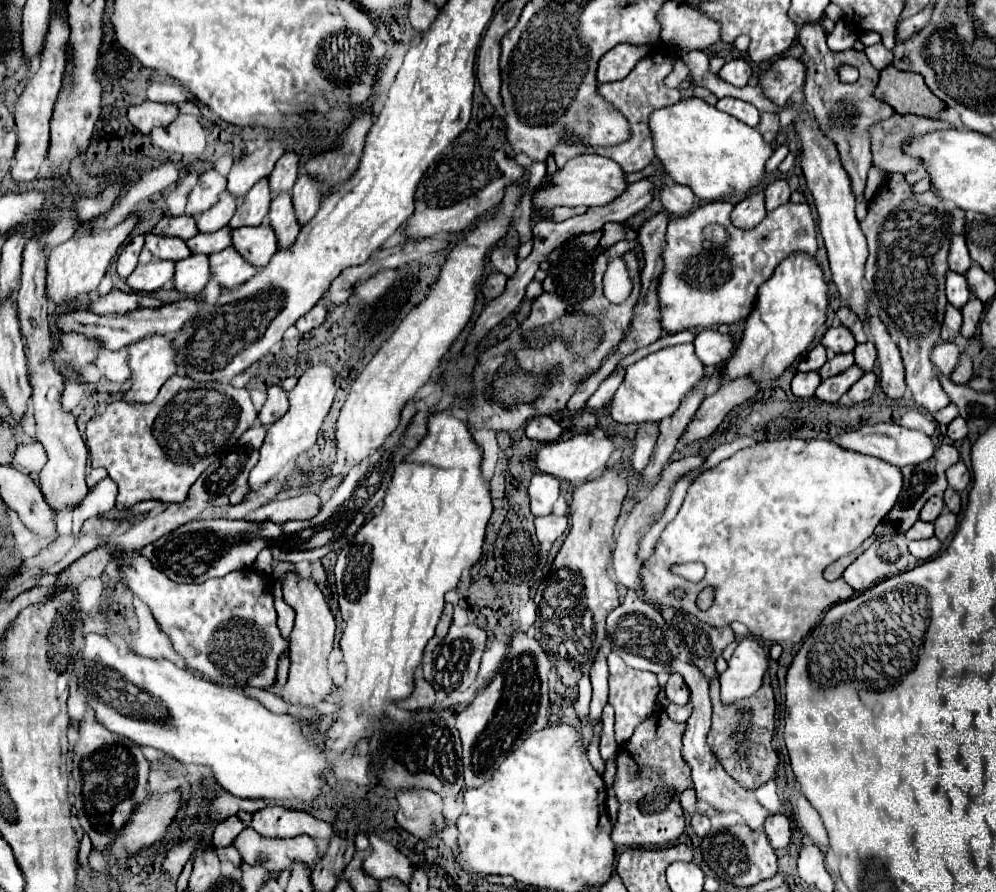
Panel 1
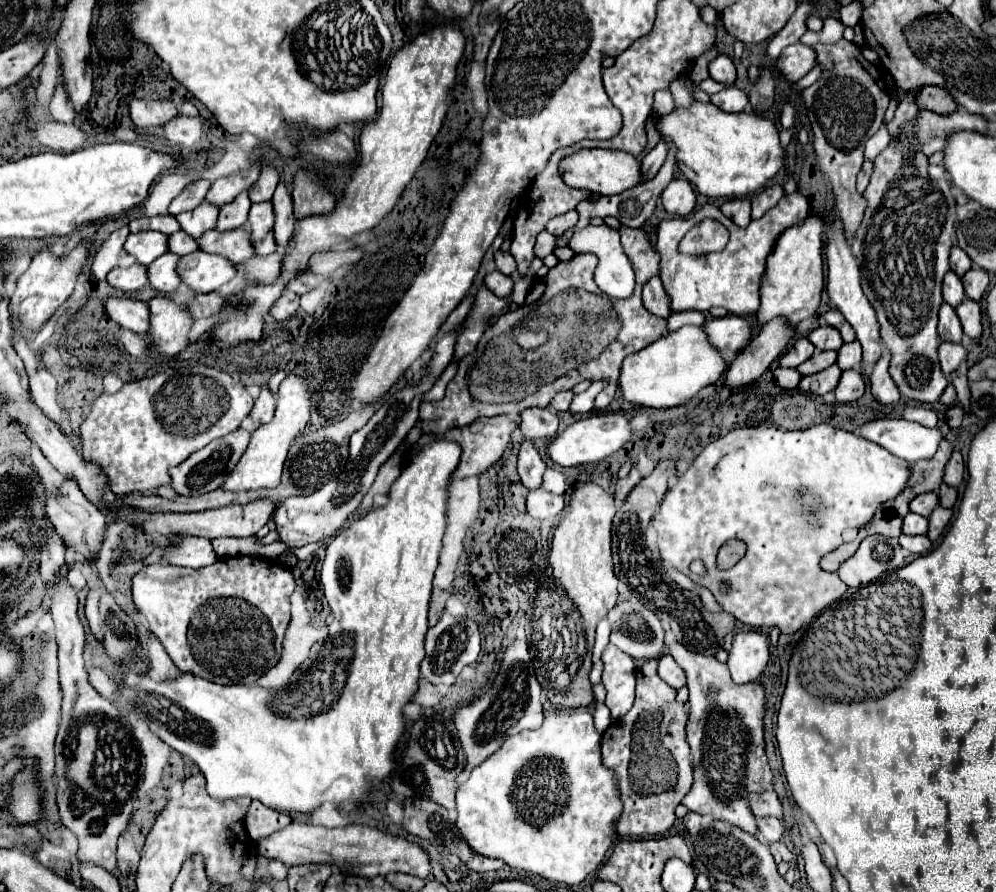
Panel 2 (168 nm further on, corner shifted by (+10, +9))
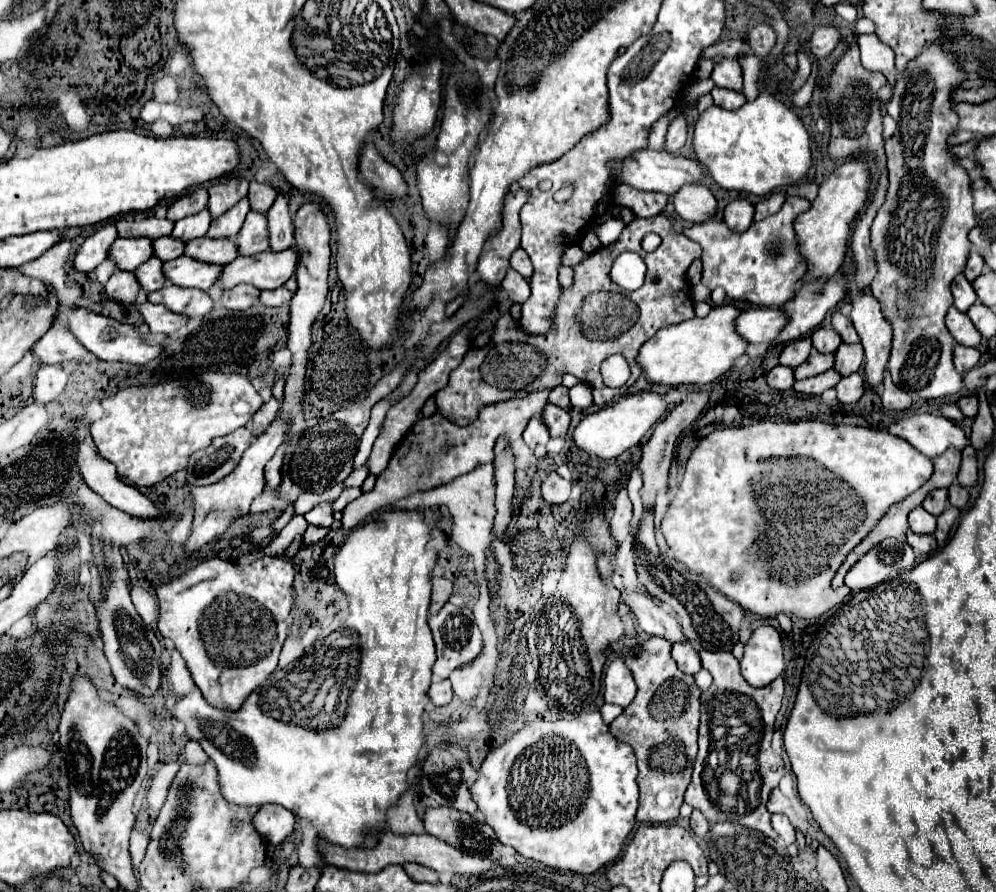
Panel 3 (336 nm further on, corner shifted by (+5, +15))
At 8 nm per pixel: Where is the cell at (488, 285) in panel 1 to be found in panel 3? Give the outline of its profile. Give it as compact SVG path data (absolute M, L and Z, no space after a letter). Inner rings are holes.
M509 269L507 271L507 275L505 275L505 279L503 279L503 291L509 295L509 299L513 301L513 303L523 303L523 301L527 301L529 299L529 293L531 293L531 287L529 287L529 283L527 283L527 279L523 279L521 275L517 275L513 269Z

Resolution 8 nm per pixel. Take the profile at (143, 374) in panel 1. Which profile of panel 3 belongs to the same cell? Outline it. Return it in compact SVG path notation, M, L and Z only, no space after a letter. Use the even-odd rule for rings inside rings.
M165 285L163 289L149 293L147 299L149 303L163 303L169 311L189 317L203 317L213 309L213 301L205 291L183 289L177 285Z

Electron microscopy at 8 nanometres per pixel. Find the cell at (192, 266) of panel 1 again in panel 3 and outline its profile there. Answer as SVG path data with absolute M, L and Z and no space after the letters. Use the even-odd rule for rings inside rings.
M151 257L149 261L141 263L141 265L133 271L143 291L157 291L157 289L161 289L161 287L165 285L167 279L165 279L161 267L163 267L163 263L161 263L157 257Z

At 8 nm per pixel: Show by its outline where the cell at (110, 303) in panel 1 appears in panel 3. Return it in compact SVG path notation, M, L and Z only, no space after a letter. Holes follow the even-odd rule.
M143 303L139 305L141 315L145 317L145 323L149 325L151 333L163 333L171 335L173 331L181 329L187 325L187 317L181 317L179 313L173 313L165 309L165 305L153 305L153 303Z

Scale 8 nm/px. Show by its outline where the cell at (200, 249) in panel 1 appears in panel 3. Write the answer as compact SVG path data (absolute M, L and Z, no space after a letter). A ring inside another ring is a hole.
M161 237L153 241L153 255L161 257L161 261L171 261L179 255L183 255L183 247L185 243L173 237Z

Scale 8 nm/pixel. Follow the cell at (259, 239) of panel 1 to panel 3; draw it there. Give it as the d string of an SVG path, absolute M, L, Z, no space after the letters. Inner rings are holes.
M201 237L201 239L187 241L183 255L213 265L227 265L237 257L237 245L231 239Z

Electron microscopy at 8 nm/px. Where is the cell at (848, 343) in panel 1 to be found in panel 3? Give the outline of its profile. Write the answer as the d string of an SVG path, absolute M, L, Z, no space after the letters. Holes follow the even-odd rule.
M817 329L817 331L813 331L811 341L813 341L813 347L819 353L833 353L841 345L841 337L833 329Z

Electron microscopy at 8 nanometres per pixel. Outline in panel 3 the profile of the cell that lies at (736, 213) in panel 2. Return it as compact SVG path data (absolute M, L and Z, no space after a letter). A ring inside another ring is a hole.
M735 199L725 207L723 221L727 223L727 227L731 231L745 231L753 223L753 213L755 213L755 209L749 201Z

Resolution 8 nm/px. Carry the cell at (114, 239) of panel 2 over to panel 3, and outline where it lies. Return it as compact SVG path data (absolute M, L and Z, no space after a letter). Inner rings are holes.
M105 225L99 231L95 231L77 249L75 259L73 259L73 269L75 271L93 271L101 261L107 259L107 251L115 239L117 239L115 225Z

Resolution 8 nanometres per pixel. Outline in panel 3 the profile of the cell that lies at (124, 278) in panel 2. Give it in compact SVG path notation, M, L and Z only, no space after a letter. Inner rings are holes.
M115 271L105 283L105 293L119 305L135 305L139 283L131 271Z

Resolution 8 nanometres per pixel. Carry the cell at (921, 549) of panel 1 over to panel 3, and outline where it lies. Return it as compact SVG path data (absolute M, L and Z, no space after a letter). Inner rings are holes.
M909 531L907 533L907 543L913 549L917 549L921 553L927 553L927 555L933 555L937 551L937 541L935 541L933 535L917 535L917 533Z

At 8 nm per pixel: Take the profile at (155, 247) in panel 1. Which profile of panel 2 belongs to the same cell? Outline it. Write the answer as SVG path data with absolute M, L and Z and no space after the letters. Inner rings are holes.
M142 231L142 233L130 233L124 249L138 259L138 263L150 265L160 255L168 253L168 235L158 231Z

